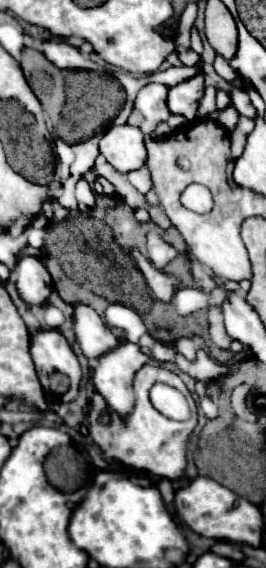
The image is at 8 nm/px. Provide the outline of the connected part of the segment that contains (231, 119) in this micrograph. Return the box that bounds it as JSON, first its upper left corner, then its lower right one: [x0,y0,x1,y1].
[218,105,239,132]

